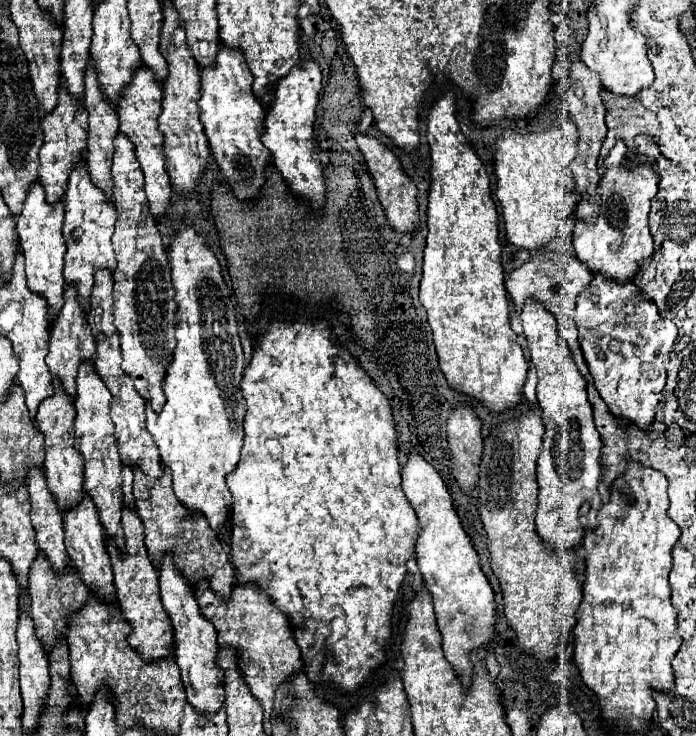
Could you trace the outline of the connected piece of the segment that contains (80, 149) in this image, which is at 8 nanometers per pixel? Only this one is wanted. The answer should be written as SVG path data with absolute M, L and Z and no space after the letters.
M60 84L58 88L58 106L54 108L52 114L48 114L42 120L42 128L44 128L44 144L40 148L40 184L44 186L46 202L56 204L66 194L70 172L76 168L80 160L86 158L86 136L88 136L88 112L84 104L76 102L76 98L72 98L66 92L64 84Z

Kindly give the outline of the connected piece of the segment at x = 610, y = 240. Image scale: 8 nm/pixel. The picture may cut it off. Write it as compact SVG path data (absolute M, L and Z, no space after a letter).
M618 142L606 158L606 174L600 182L600 214L592 224L576 222L574 250L576 258L592 272L614 282L628 282L636 276L642 262L652 254L652 236L648 230L650 202L658 192L658 174L648 164L628 168L628 148Z

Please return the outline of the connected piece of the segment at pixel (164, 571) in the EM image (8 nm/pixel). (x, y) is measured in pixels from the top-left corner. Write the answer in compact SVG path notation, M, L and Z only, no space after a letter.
M164 556L160 564L160 594L162 606L170 616L174 628L174 642L176 642L176 664L180 668L182 684L188 696L188 704L192 704L200 714L216 714L224 702L224 686L222 686L222 670L216 664L218 642L216 642L216 628L212 622L204 620L198 610L198 602L194 598L192 588L188 588L186 580L172 568L172 556Z

